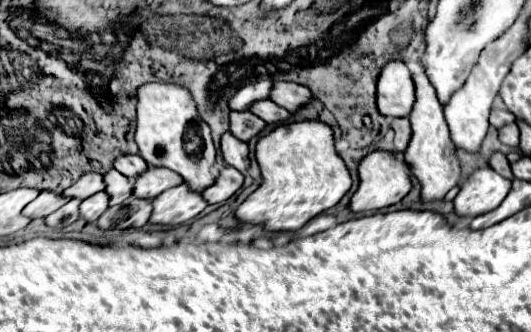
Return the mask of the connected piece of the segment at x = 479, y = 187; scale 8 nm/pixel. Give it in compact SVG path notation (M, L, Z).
M490 166L478 168L462 184L458 196L454 198L454 208L458 216L470 214L478 216L494 210L510 192L510 180L500 176Z

